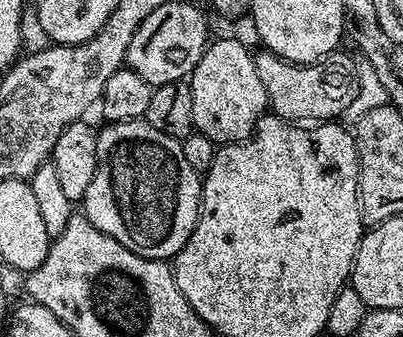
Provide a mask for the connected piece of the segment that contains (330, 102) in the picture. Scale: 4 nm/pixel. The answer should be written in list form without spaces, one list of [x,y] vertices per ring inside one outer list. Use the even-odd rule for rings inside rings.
[[[264,48],[257,52],[253,54],[256,75],[260,75],[260,83],[264,83],[266,103],[273,116],[295,123],[330,123],[345,114],[357,95],[358,75],[351,67],[326,65],[330,63],[293,65]]]

